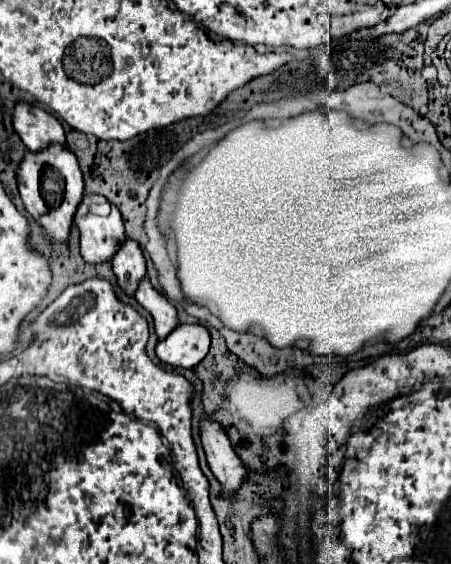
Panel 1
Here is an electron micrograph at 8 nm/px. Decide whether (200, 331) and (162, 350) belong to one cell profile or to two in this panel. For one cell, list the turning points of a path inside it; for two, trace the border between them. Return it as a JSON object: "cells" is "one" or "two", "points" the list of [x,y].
{"cells":"one","points":[[179,340],[163,351]]}

